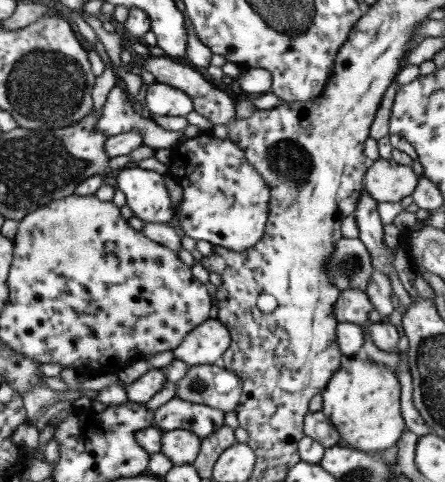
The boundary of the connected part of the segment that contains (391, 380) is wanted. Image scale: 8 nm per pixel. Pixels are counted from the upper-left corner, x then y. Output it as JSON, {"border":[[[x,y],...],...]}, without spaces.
{"border":[[[337,323],[335,338],[340,354],[348,358],[345,367],[339,367],[331,374],[325,389],[319,394],[322,399],[321,413],[331,422],[344,446],[363,453],[373,454],[395,446],[405,430],[400,413],[399,382],[393,370],[369,360],[360,360],[353,354],[363,344],[359,325]]]}

